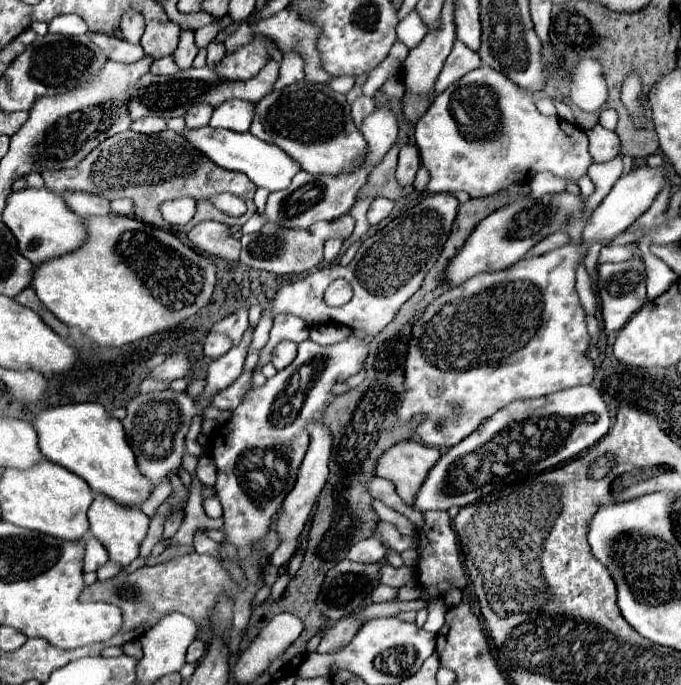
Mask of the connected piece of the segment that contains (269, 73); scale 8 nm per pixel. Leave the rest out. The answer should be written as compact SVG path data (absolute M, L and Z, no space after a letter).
M269 60L263 70L259 70L257 76L243 80L243 82L229 82L227 78L219 76L215 70L203 66L203 68L191 68L191 70L179 70L173 76L153 76L151 72L141 76L139 82L131 88L131 98L127 104L127 112L131 116L131 120L139 120L143 116L161 116L161 118L173 118L173 116L183 116L187 112L189 106L193 104L209 104L213 108L217 108L219 104L231 100L231 98L241 98L241 100L249 100L253 104L257 104L263 96L267 96L271 92L271 86L275 82L275 78L279 76L279 62L277 60Z

